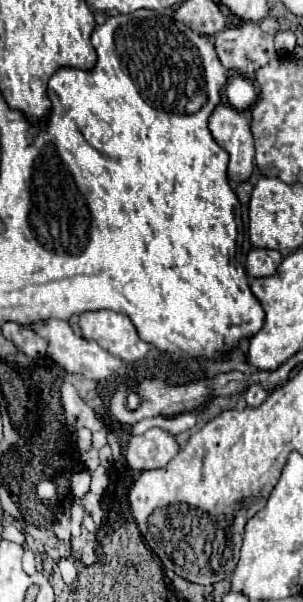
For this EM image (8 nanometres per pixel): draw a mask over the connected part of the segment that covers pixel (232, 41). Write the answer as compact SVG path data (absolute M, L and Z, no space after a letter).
M242 23L240 27L218 33L216 51L226 69L250 79L262 65L276 57L274 37L260 31L256 23Z

